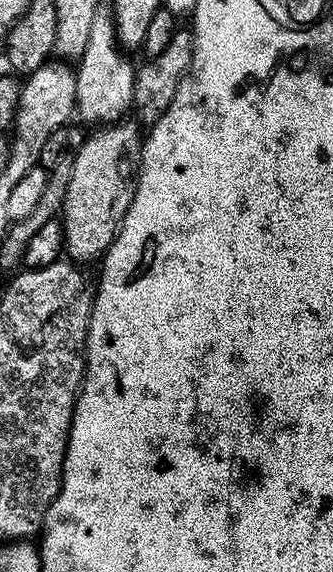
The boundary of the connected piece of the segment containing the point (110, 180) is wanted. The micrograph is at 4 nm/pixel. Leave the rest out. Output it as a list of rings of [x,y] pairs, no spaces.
[[[130,119],[115,121],[95,128],[91,132],[94,133],[91,137],[83,139],[78,153],[73,154],[72,179],[68,179],[68,195],[64,195],[60,220],[66,240],[65,256],[75,263],[86,263],[82,261],[94,260],[94,262],[97,262],[109,251],[111,243],[118,234],[118,228],[122,226],[124,215],[134,198],[132,178],[136,173],[136,166],[140,160],[140,150],[144,140],[143,134],[141,132],[138,134],[137,128],[139,129],[139,126]]]

